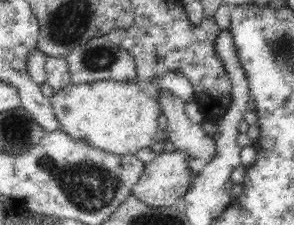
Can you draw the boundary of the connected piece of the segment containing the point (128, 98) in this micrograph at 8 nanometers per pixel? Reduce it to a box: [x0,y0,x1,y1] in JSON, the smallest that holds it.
[49,80,162,154]

